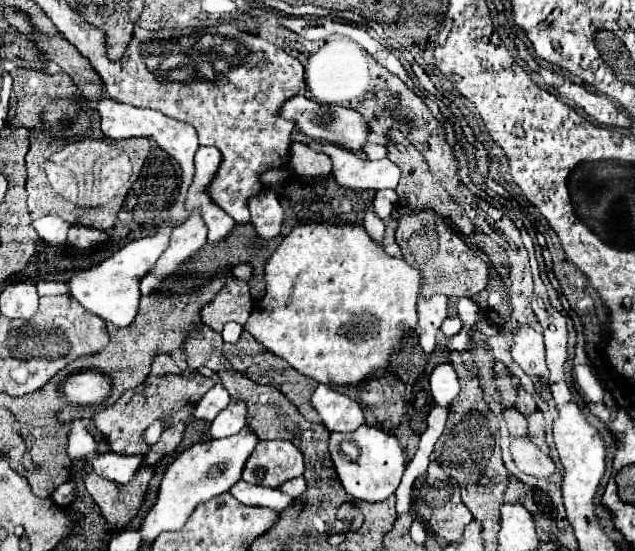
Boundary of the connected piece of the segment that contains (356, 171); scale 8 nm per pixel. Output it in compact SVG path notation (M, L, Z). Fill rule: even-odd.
M320 144L318 150L332 158L332 174L340 186L354 190L382 190L398 186L400 170L388 158L376 162L362 160L350 150L332 144Z

